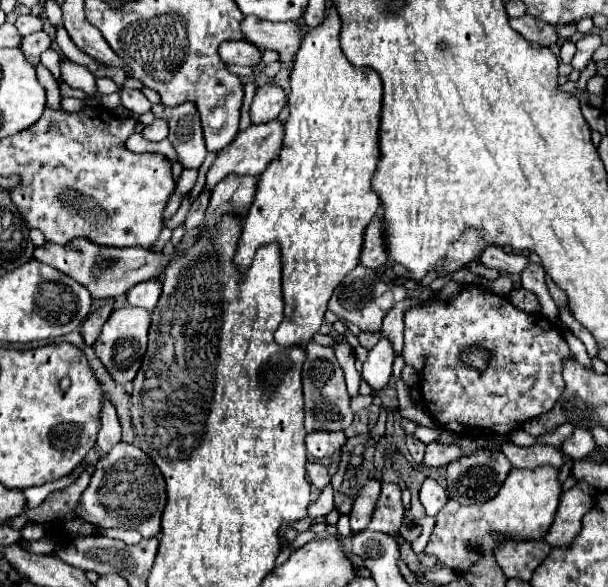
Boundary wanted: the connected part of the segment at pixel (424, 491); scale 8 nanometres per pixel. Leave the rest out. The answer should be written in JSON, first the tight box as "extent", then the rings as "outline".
{"extent":[418,478,448,516],"outline":[[[434,478],[424,480],[424,484],[420,486],[418,496],[420,496],[420,502],[426,508],[428,516],[436,516],[442,510],[442,506],[446,504],[446,500],[448,500],[446,490]]]}

